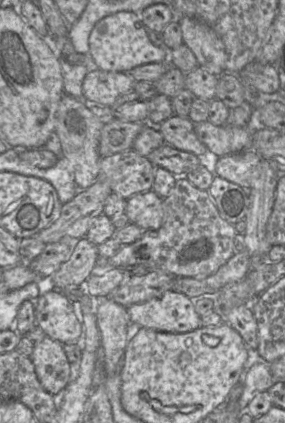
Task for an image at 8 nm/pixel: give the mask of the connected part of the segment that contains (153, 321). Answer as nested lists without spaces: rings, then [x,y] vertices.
[[[174,290],[127,307],[131,323],[161,332],[185,333],[201,327],[194,300]]]

